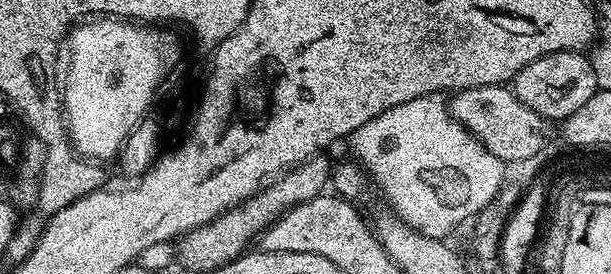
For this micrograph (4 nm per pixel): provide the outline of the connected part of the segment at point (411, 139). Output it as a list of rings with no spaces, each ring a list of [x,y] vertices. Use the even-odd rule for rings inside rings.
[[[425,94],[416,100],[396,104],[388,112],[380,112],[368,124],[356,128],[348,145],[354,149],[353,157],[366,171],[369,181],[378,185],[380,193],[386,197],[393,213],[413,230],[420,231],[429,238],[445,239],[461,222],[469,223],[475,214],[496,196],[496,192],[507,181],[507,163],[502,162],[484,144],[480,144],[450,114],[450,107],[437,94]]]

